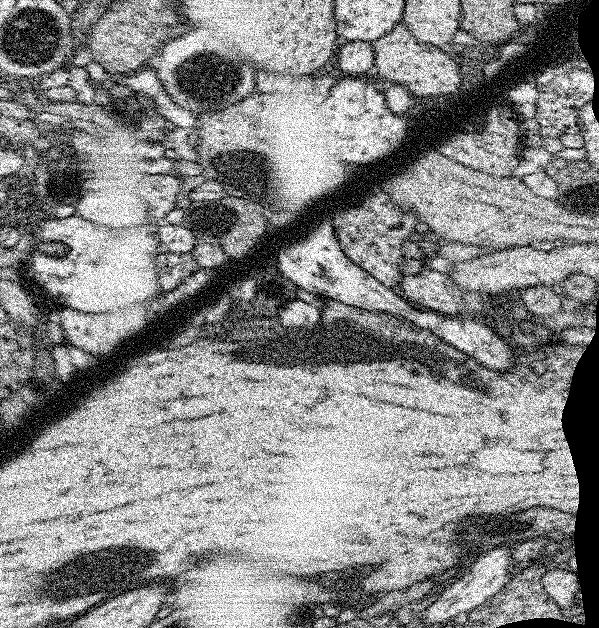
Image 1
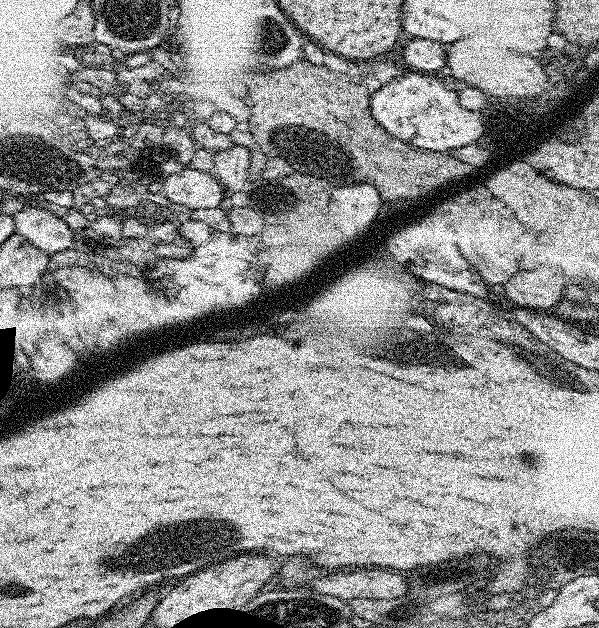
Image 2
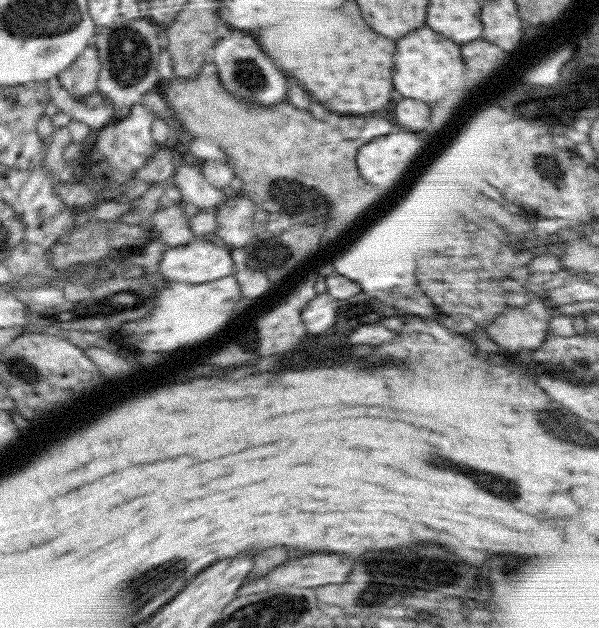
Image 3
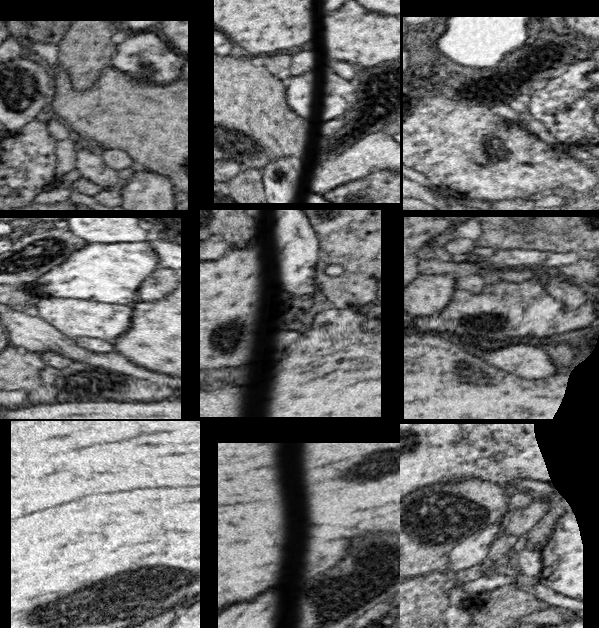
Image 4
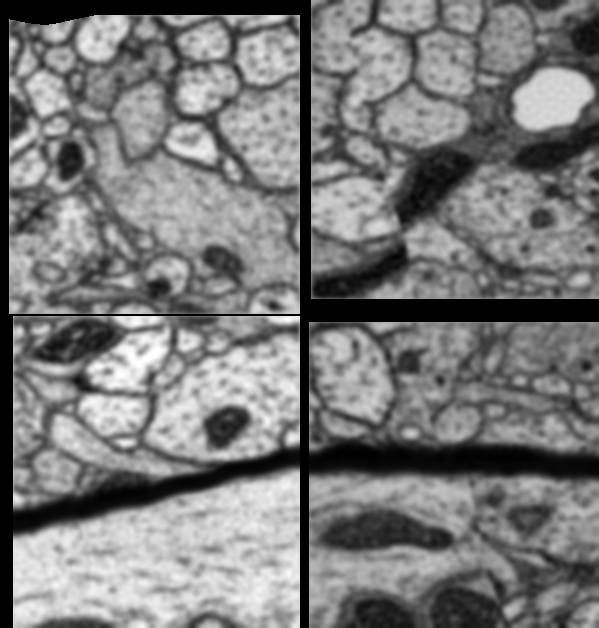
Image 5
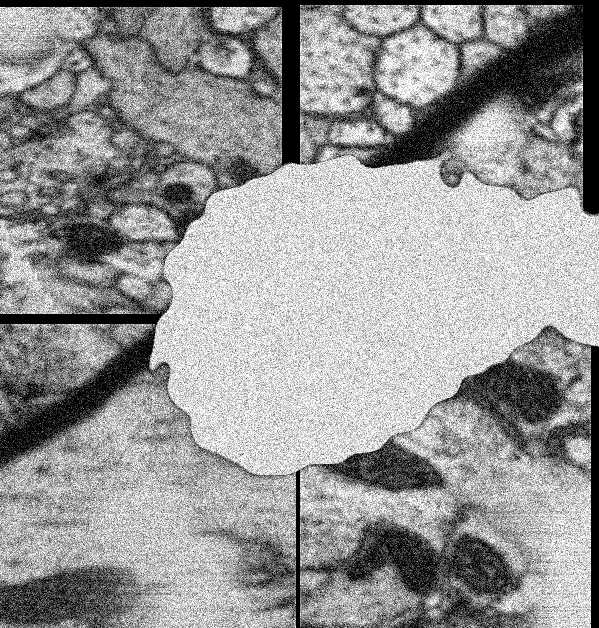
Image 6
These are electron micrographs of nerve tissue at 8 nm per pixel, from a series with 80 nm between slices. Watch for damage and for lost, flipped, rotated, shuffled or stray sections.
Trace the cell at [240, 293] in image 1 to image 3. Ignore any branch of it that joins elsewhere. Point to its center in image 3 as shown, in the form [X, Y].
[321, 314]

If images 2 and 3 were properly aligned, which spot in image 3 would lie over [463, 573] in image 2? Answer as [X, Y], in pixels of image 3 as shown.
[422, 578]

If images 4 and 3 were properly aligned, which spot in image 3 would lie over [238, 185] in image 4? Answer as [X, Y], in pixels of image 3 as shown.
[290, 235]

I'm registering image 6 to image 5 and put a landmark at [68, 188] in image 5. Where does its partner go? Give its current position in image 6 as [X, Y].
[88, 108]

